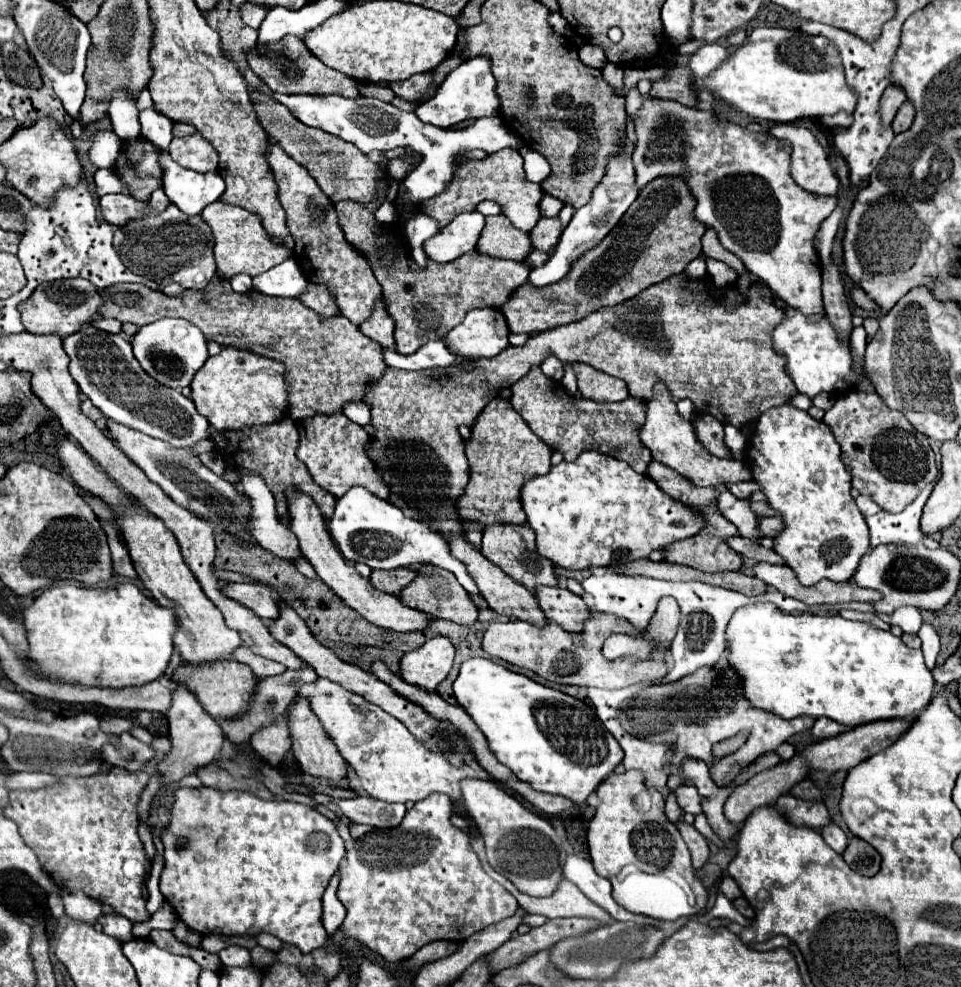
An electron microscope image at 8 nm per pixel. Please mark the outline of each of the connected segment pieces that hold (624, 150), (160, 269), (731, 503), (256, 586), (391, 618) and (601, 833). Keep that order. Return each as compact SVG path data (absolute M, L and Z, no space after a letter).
M625 133L621 135L619 149L621 149L621 155L617 155L617 157L613 157L613 159L609 161L607 173L605 173L603 181L601 181L601 183L595 187L595 191L593 191L593 199L591 199L585 207L581 207L581 209L577 209L577 211L575 211L573 207L569 207L569 205L565 205L565 207L561 209L561 221L563 221L563 225L567 225L567 223L569 223L569 225L563 229L563 235L561 235L559 243L555 245L551 257L549 257L549 253L541 253L541 251L531 251L531 253L529 253L527 261L525 261L525 265L531 267L529 283L533 283L533 285L537 285L537 287L545 287L545 285L549 285L549 283L555 283L555 281L563 279L563 277L569 273L573 261L577 261L585 251L589 251L591 247L595 247L595 245L619 223L619 219L623 217L623 213L625 213L625 211L629 209L629 205L637 199L639 187L635 185L635 169L633 169L633 163L631 163L633 145L629 143L629 139L627 139Z
M173 203L161 213L147 211L143 217L127 221L115 231L113 247L129 271L159 285L179 283L185 289L203 289L217 275L211 227L203 223L201 215L189 217Z
M723 491L719 495L717 507L719 507L721 515L739 529L741 537L747 537L747 539L753 539L753 541L761 541L763 535L757 535L759 517L753 513L749 499L737 499L733 493Z
M229 583L221 587L221 593L229 599L241 603L247 609L253 609L261 619L279 617L277 589L271 589L261 583Z
M289 491L289 513L291 513L291 531L297 535L299 547L301 547L301 553L305 555L305 559L313 565L319 579L329 589L333 589L361 617L365 617L369 623L373 623L377 627L391 629L391 631L403 631L403 633L405 631L423 631L423 627L427 627L431 623L429 615L423 615L421 611L403 605L395 595L377 591L369 579L361 577L355 571L355 567L351 567L351 563L347 559L343 559L343 555L337 551L333 539L329 537L329 533L325 529L325 519L323 519L321 511L317 509L317 505L313 503L313 499L309 495L299 493L299 491Z
M625 771L623 775L611 773L597 787L597 795L601 799L601 805L597 807L595 817L591 819L589 831L587 831L587 845L589 845L595 871L605 879L615 879L617 873L629 863L637 865L645 873L651 873L651 869L675 867L687 879L691 889L699 887L699 889L693 889L695 911L677 915L677 917L669 915L669 919L661 919L661 921L675 921L679 917L691 917L701 913L707 903L707 891L705 887L701 887L695 873L691 873L687 867L687 847L677 827L671 821L667 821L663 813L663 807L665 807L663 795L653 787L645 787L643 775L639 771Z

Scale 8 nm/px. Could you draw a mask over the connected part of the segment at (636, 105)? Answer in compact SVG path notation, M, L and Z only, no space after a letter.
M631 89L625 99L627 99L627 115L631 119L637 119L637 111L641 109L641 93L637 89Z

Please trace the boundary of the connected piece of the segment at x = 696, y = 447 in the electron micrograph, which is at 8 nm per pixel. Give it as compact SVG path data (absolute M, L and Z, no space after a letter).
M663 383L655 385L655 397L651 401L647 401L647 421L645 421L639 437L641 437L643 445L651 451L655 461L669 465L671 469L677 469L679 475L693 481L693 485L697 485L697 487L715 487L719 483L741 483L741 481L753 479L753 473L749 471L747 463L735 461L735 459L719 459L719 457L711 455L697 441L693 425L677 415L677 407Z

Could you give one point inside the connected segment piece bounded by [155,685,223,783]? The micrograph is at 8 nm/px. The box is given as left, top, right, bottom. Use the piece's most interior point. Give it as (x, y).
(196, 739)

